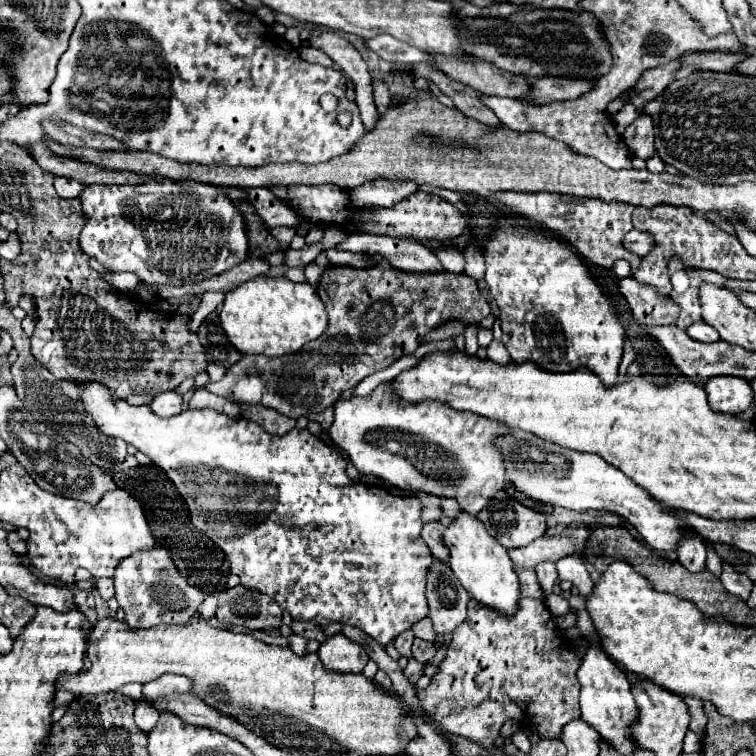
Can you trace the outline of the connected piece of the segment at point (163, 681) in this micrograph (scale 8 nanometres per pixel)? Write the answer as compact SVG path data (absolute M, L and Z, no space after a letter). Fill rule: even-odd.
M163 675L155 681L143 683L143 695L147 697L161 697L161 695L175 695L189 691L191 691L191 681L183 675Z

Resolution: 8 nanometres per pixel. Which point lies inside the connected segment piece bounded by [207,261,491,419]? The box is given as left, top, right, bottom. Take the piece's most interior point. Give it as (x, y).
(377, 315)

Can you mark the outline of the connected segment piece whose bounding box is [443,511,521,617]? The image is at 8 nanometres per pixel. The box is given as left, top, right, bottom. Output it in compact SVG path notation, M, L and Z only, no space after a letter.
M461 511L461 515L445 529L443 539L451 551L449 567L455 573L455 577L459 579L459 583L467 589L467 593L473 599L477 599L479 603L495 609L503 617L515 615L515 611L519 609L519 599L521 599L519 579L517 579L513 561L511 561L507 549L503 549L503 545L499 545L485 531L485 525L477 517Z

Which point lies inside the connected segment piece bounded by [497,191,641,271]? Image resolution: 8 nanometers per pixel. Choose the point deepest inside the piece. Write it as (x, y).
(595, 228)

